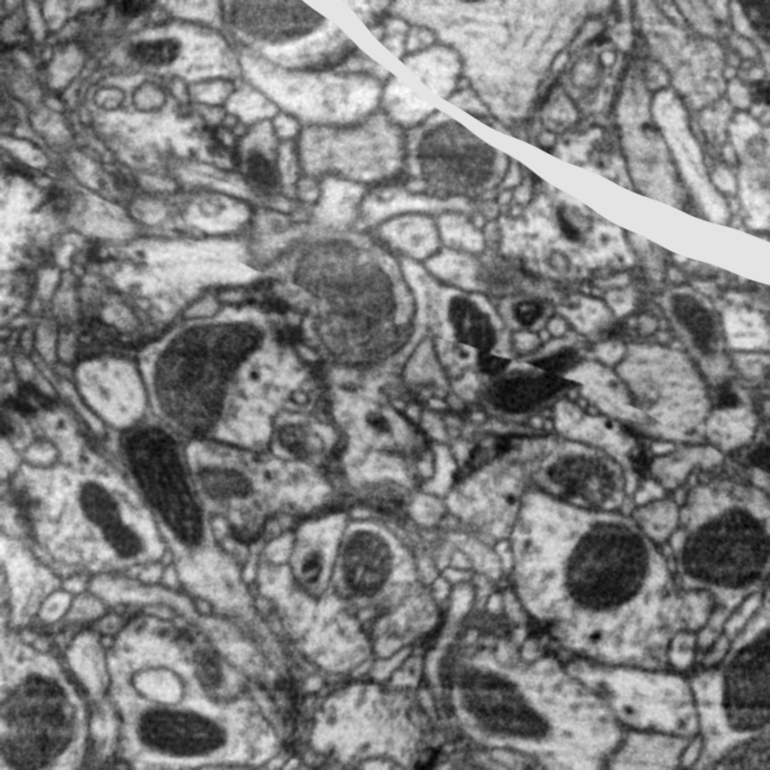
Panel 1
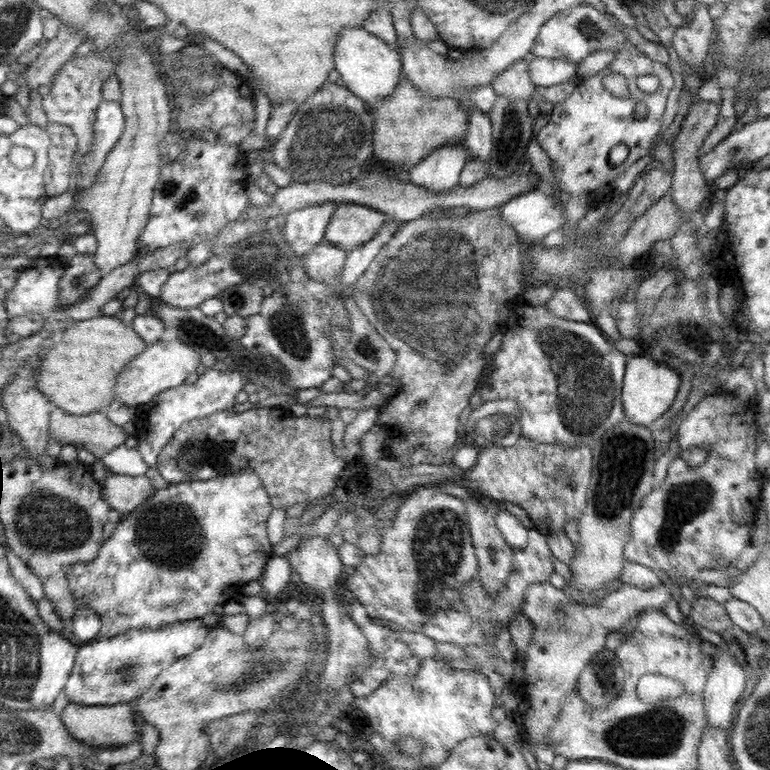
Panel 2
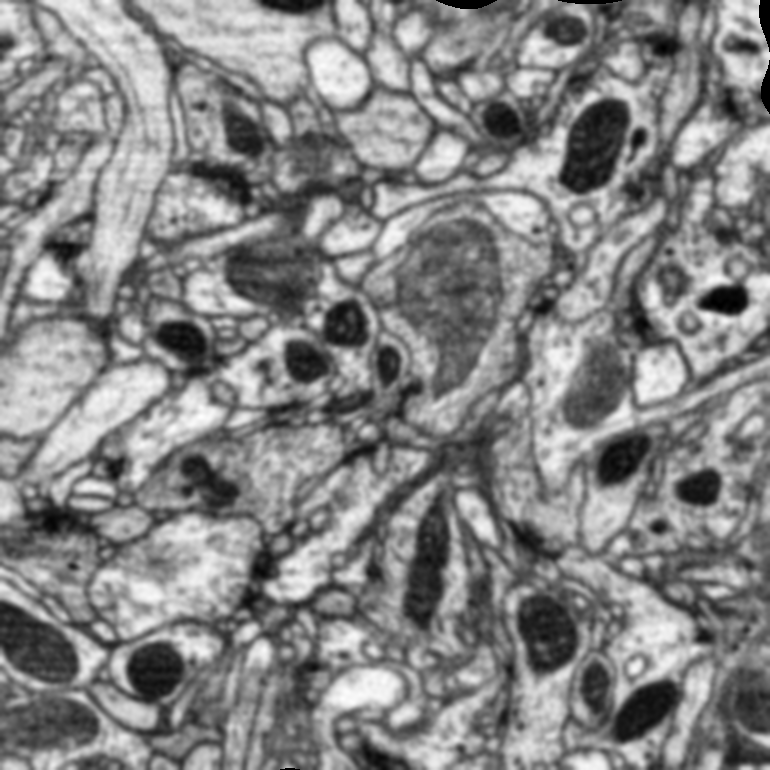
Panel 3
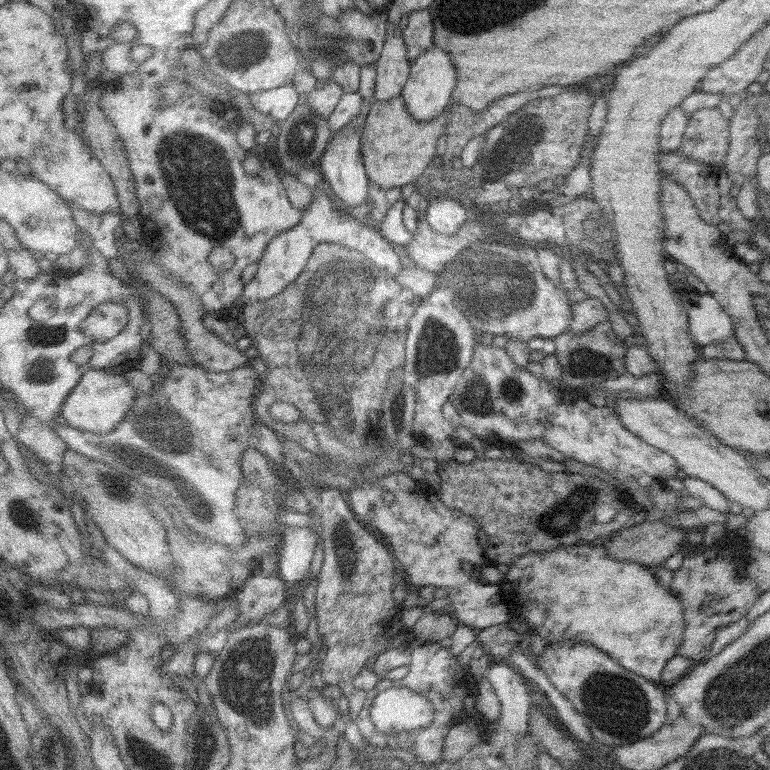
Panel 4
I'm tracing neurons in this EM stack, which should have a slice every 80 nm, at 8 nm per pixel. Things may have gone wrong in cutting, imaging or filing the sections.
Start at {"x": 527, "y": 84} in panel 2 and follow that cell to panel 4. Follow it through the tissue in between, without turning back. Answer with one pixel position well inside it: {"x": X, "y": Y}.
{"x": 324, "y": 103}

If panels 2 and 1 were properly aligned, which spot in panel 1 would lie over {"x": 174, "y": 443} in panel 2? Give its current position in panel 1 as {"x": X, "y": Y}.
{"x": 608, "y": 471}

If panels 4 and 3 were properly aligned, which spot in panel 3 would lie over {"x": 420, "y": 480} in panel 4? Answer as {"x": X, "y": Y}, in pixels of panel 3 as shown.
{"x": 361, "y": 440}

